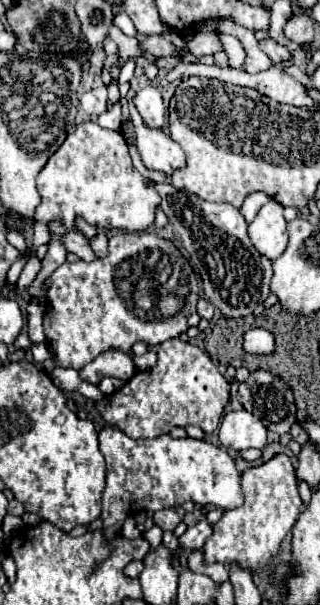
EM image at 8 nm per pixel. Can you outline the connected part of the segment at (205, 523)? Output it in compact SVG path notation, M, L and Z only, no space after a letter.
M195 510L193 514L197 514L197 524L195 526L191 526L191 528L187 528L187 532L179 538L181 540L181 544L183 544L183 548L187 546L187 548L195 548L195 550L199 550L199 548L203 548L203 544L207 542L207 538L209 538L209 534L213 534L213 524L207 520L207 516L201 512L201 510Z

